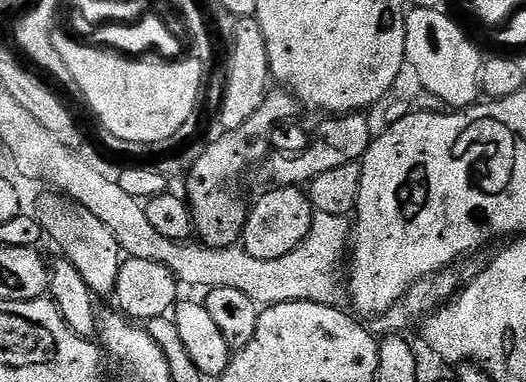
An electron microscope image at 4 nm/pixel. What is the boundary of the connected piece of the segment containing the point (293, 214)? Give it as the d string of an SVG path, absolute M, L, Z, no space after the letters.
M273 186L270 192L265 192L253 208L248 209L245 218L245 227L241 229L240 243L251 254L251 258L270 260L283 258L283 254L291 254L303 238L307 238L307 230L311 230L313 221L313 203L308 195L297 186Z

